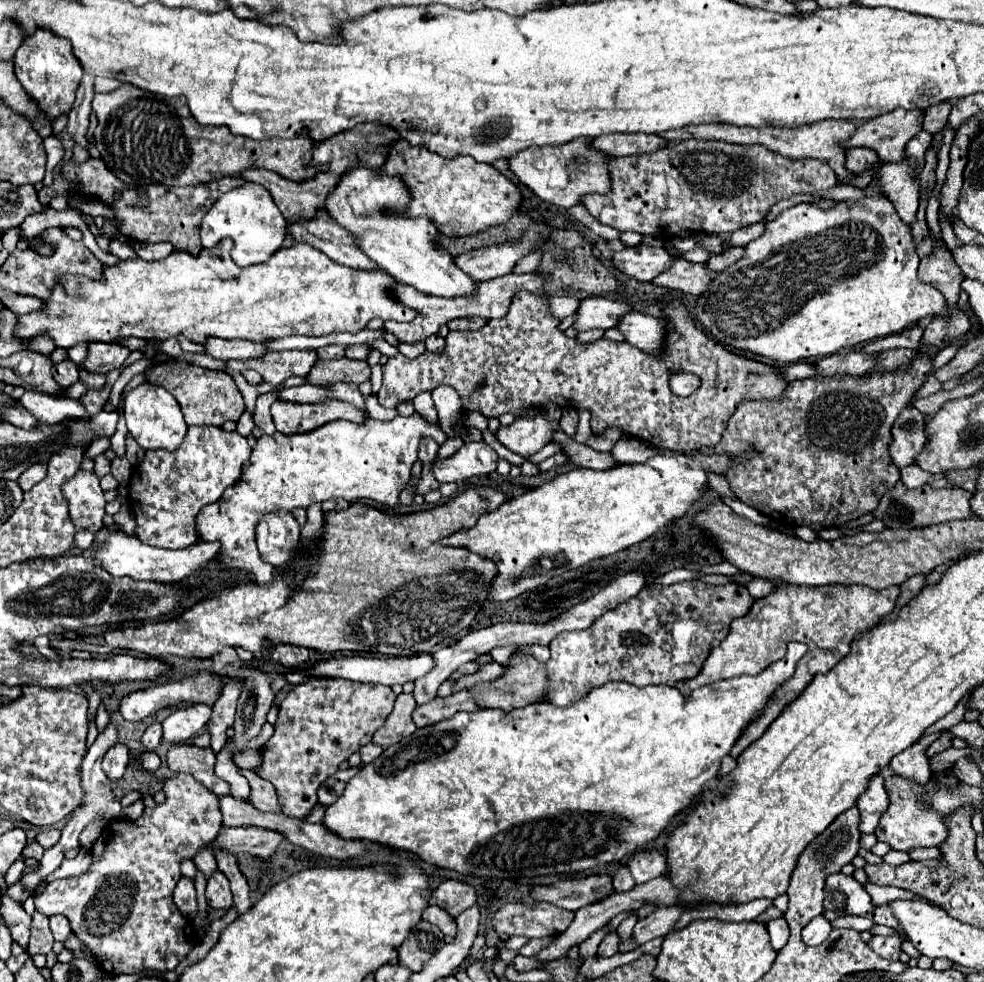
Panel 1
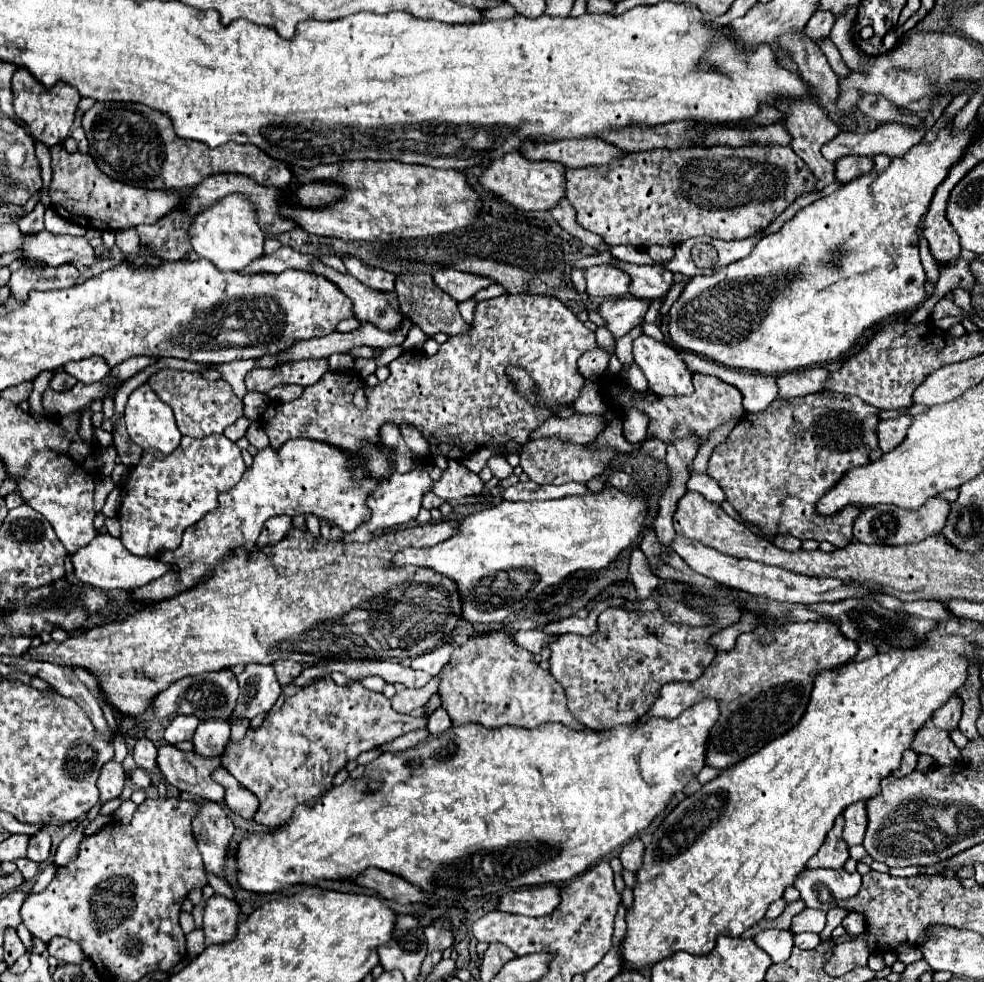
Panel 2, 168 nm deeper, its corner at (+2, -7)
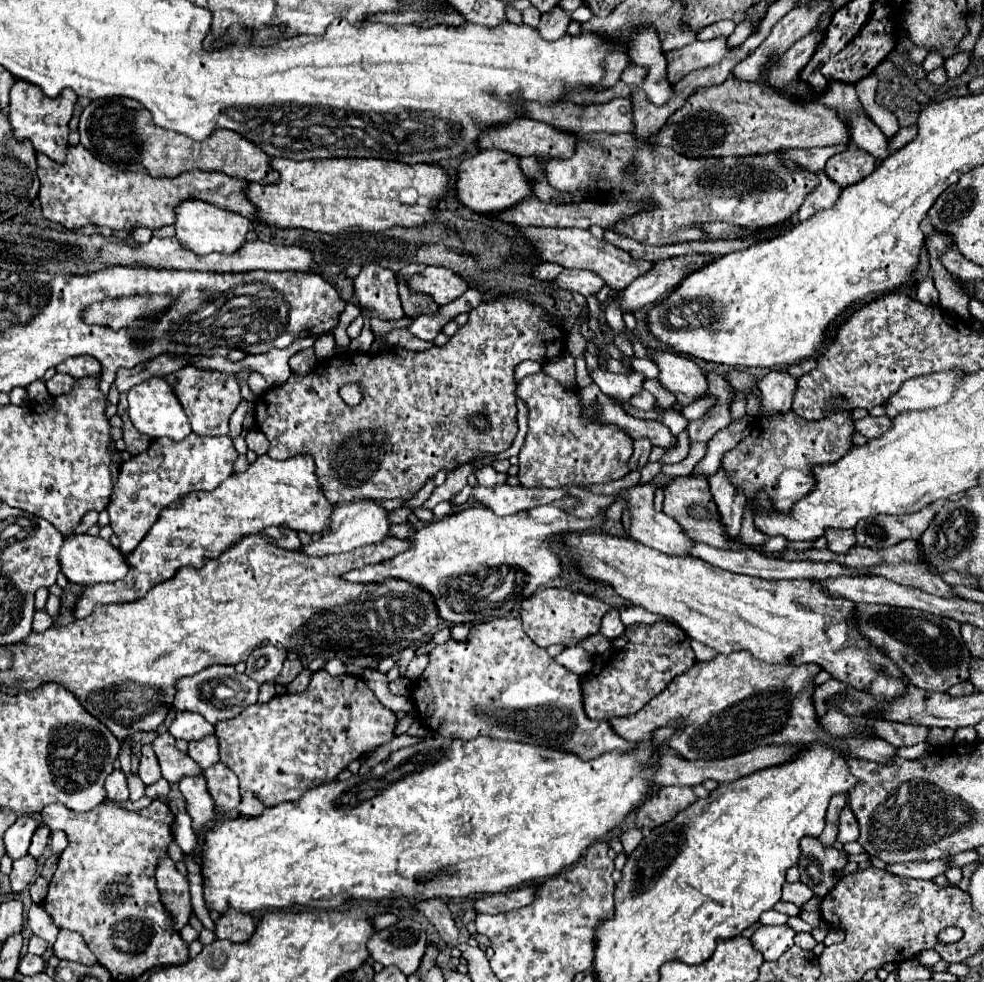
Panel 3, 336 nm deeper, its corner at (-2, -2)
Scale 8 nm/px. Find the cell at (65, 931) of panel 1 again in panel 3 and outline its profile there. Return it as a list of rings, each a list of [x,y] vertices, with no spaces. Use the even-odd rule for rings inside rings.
[[[69,930],[59,932],[53,950],[55,950],[55,956],[59,960],[73,960],[73,962],[79,962],[79,964],[85,964],[85,966],[97,964],[95,956],[91,954],[91,950],[83,942],[83,938],[75,932],[69,932]]]

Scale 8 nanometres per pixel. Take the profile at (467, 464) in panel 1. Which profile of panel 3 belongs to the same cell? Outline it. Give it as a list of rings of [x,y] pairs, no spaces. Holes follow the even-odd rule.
[[[359,500],[359,502],[339,504],[337,510],[333,510],[333,518],[331,518],[329,530],[325,530],[325,534],[319,540],[309,542],[309,544],[305,544],[301,548],[309,556],[327,556],[327,554],[351,552],[351,550],[355,550],[359,546],[381,542],[389,534],[389,526],[391,526],[387,514],[389,514],[387,510],[383,510],[381,506],[377,506],[371,500]]]

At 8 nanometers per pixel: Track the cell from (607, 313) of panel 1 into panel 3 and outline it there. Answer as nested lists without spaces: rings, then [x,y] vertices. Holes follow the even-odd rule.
[[[689,254],[655,262],[649,274],[633,280],[631,286],[621,292],[621,308],[631,308],[635,312],[647,304],[657,302],[665,292],[677,288],[685,276],[709,262],[713,262],[711,254]]]

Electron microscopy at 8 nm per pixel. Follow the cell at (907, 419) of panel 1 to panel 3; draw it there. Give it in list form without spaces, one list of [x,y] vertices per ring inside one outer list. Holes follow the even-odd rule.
[[[865,416],[861,420],[855,420],[855,430],[861,432],[865,438],[879,438],[883,432],[891,428],[891,420],[887,416]]]

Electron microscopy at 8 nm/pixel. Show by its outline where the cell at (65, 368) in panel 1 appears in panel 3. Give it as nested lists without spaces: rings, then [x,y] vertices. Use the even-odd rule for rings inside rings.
[[[55,374],[51,380],[47,380],[47,390],[51,396],[67,394],[73,388],[75,380],[69,374]]]

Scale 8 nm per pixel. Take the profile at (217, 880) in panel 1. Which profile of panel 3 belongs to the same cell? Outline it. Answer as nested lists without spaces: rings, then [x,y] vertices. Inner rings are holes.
[[[227,910],[219,922],[215,924],[217,938],[231,942],[247,942],[255,932],[255,920],[251,914],[243,914],[237,910]]]

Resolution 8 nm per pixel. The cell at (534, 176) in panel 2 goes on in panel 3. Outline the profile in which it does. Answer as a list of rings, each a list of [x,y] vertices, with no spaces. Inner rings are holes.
[[[481,150],[477,156],[465,158],[457,168],[455,200],[475,212],[501,212],[531,194],[531,184],[523,176],[517,164],[517,156],[513,154],[501,150]]]

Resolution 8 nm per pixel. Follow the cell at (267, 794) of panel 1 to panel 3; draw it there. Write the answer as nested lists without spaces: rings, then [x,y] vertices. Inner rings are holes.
[[[217,762],[215,766],[207,768],[203,776],[207,780],[207,790],[217,806],[225,810],[233,810],[239,806],[239,780],[225,764]]]

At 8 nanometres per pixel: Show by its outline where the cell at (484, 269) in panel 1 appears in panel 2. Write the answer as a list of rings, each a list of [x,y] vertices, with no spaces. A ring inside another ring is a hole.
[[[443,269],[433,273],[433,281],[455,301],[465,301],[473,297],[477,291],[493,285],[493,279],[485,279],[485,275],[465,275],[463,271],[453,271],[453,269]]]

